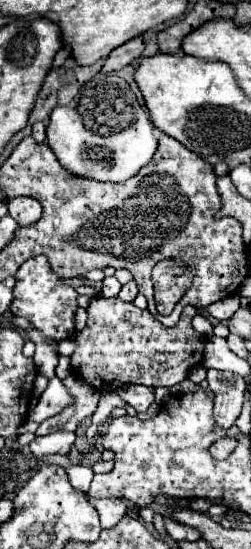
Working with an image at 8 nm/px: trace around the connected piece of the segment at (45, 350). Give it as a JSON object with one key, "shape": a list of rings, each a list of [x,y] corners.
{"shape":[[[27,328],[23,332],[25,332],[27,340],[35,342],[35,346],[37,346],[35,364],[37,364],[39,374],[43,374],[47,378],[53,378],[55,376],[55,366],[59,362],[59,354],[55,354],[55,350],[47,344],[47,338],[37,328]]]}

